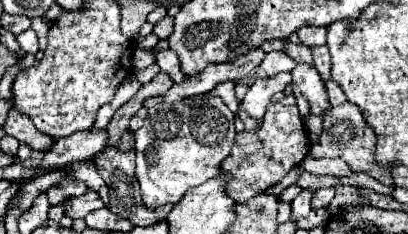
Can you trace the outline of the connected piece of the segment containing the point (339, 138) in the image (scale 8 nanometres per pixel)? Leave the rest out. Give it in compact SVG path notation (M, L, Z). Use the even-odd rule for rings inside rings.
M346 102L346 104L342 104L342 106L334 106L334 108L324 116L324 126L322 126L320 142L318 142L318 146L312 146L312 148L310 148L310 156L314 156L314 158L320 158L320 156L326 156L326 158L342 158L342 160L352 168L352 172L364 172L364 174L372 176L374 180L378 180L378 182L390 186L390 184L392 184L390 170L378 166L378 164L374 162L374 158L372 158L374 146L376 146L374 130L366 124L364 116L360 114L360 108Z

